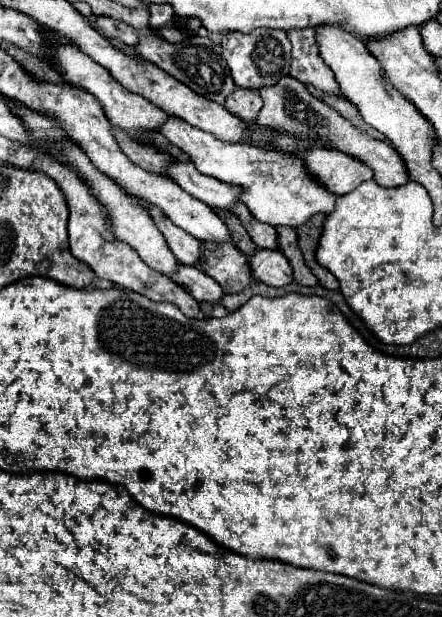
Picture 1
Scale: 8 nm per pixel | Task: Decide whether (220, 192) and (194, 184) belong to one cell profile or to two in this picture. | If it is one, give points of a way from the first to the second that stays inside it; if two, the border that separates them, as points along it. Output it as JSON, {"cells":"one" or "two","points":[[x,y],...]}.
{"cells":"one","points":[[197,191]]}

